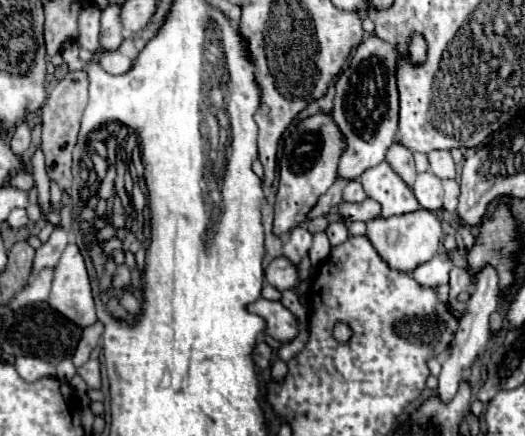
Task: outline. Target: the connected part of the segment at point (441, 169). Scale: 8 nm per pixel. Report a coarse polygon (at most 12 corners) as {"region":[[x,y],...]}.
{"region":[[431,151],[431,171],[439,179],[455,179],[449,151]]}

